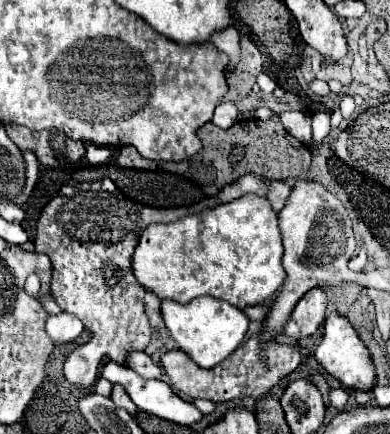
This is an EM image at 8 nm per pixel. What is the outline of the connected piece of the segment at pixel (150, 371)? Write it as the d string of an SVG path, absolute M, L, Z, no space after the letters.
M130 352L126 356L126 366L136 370L144 378L160 378L162 368L146 352Z

